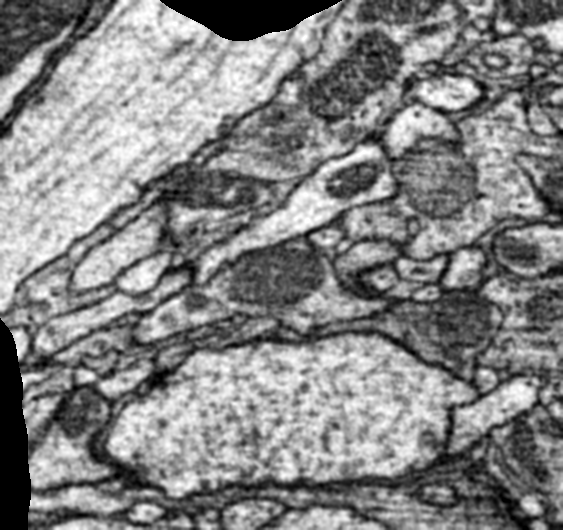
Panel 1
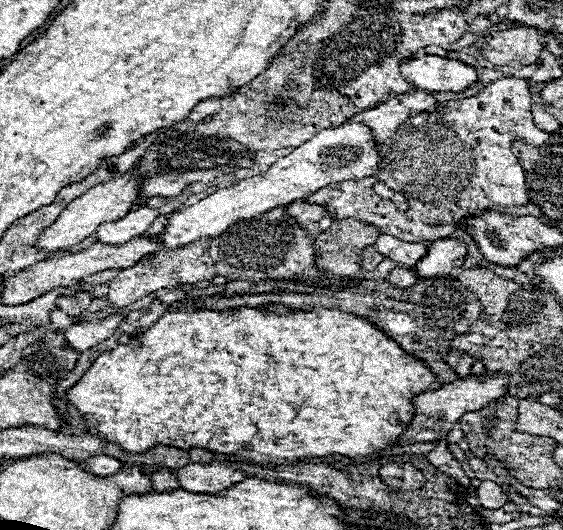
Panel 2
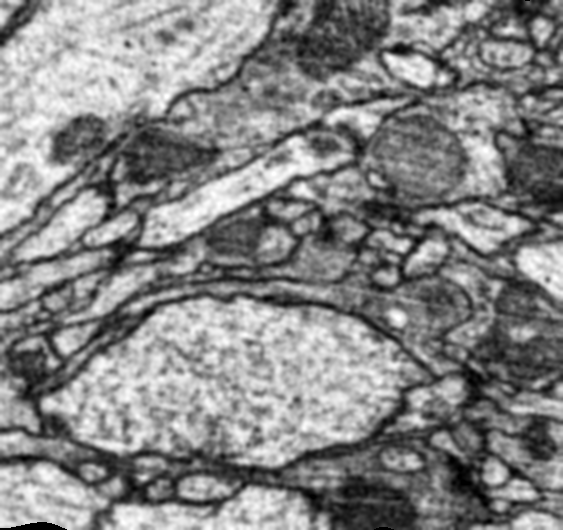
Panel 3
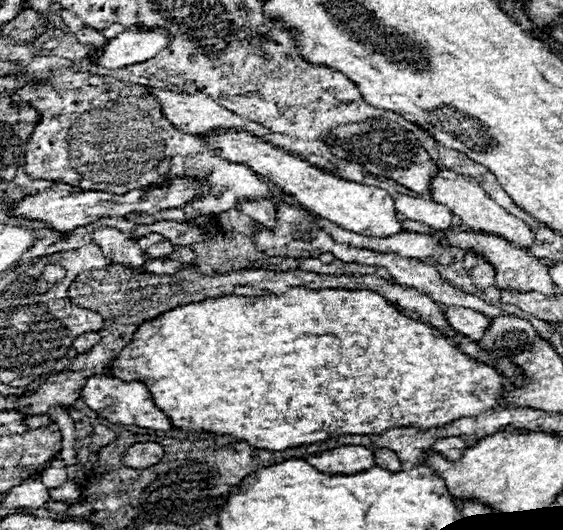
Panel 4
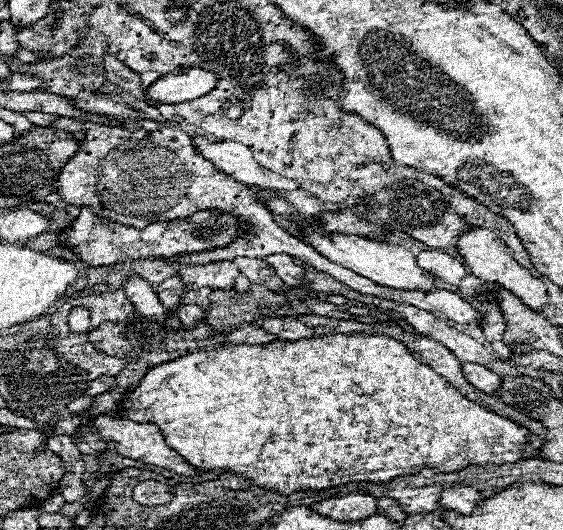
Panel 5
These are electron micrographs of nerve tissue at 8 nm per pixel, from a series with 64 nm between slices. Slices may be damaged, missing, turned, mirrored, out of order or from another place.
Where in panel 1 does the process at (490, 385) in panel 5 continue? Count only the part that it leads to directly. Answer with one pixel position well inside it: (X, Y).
(111, 387)

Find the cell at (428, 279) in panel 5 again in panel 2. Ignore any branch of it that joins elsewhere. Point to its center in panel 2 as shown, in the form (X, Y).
(348, 152)

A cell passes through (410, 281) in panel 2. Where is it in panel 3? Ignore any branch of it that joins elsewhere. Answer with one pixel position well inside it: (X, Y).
(389, 276)

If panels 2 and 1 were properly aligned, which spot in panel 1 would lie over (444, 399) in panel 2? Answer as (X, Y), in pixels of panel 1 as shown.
(475, 413)

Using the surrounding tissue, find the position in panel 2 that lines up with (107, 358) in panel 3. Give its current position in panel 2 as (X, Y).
(115, 358)

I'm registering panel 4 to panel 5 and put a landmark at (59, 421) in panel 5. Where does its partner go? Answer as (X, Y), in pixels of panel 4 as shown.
(50, 385)

